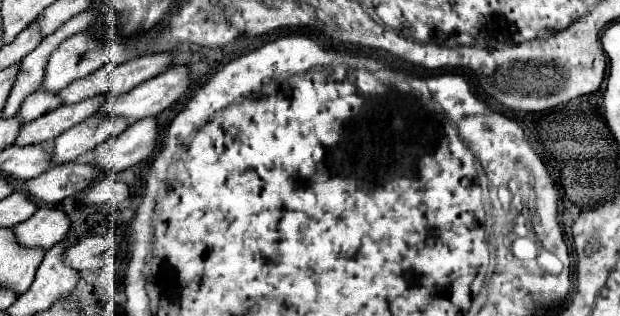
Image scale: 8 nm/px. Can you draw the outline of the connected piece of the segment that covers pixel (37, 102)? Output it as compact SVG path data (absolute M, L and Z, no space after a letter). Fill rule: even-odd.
M37 90L29 98L25 98L25 102L19 108L17 118L21 124L27 124L27 122L33 122L35 118L55 110L57 106L61 106L61 102L57 102L57 94L45 94L43 90Z

